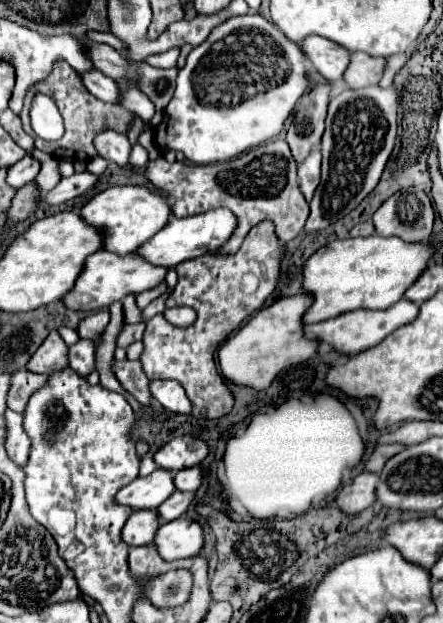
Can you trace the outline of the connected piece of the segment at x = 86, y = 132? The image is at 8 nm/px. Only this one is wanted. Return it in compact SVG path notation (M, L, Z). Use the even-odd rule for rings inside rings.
M65 60L55 62L51 74L49 74L45 80L41 80L41 82L37 82L35 86L29 88L29 92L27 92L27 96L25 96L23 109L19 116L24 131L35 138L35 146L37 146L39 150L43 150L43 152L47 152L47 154L51 154L51 156L55 156L55 158L71 158L71 160L85 160L85 162L89 162L89 160L93 160L93 158L97 156L97 148L93 146L93 140L95 140L97 134L101 134L101 132L105 132L105 130L115 130L117 134L127 134L129 128L131 128L131 124L133 124L133 120L135 120L135 114L129 112L127 108L123 108L123 106L113 106L113 104L103 104L103 102L99 102L95 96L91 96L91 94L87 92L87 88L83 86L79 74L77 74ZM37 90L39 90L39 92L45 92L45 94L51 94L51 98L57 102L59 112L61 112L61 116L63 116L63 120L65 120L65 134L63 134L63 138L57 140L57 142L41 140L41 138L37 138L37 136L33 134L33 130L31 130L29 117L30 103L33 101L34 94Z

